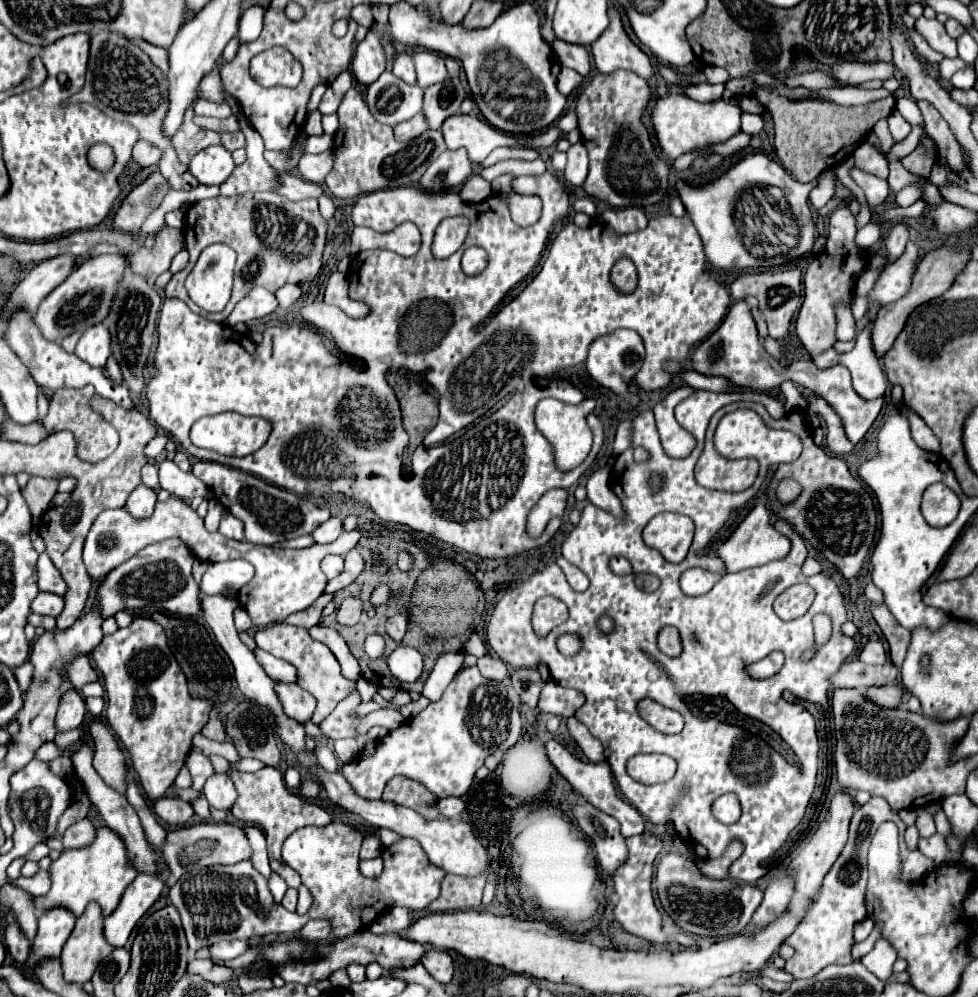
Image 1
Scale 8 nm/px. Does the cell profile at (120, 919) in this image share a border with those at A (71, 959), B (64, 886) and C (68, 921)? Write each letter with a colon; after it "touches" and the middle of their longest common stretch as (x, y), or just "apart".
A: touches (104, 935)
B: touches (122, 896)
C: apart

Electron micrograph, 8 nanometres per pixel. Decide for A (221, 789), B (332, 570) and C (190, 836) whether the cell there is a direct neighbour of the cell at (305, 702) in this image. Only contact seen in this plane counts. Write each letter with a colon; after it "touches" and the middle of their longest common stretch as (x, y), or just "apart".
A: apart
B: apart
C: apart

